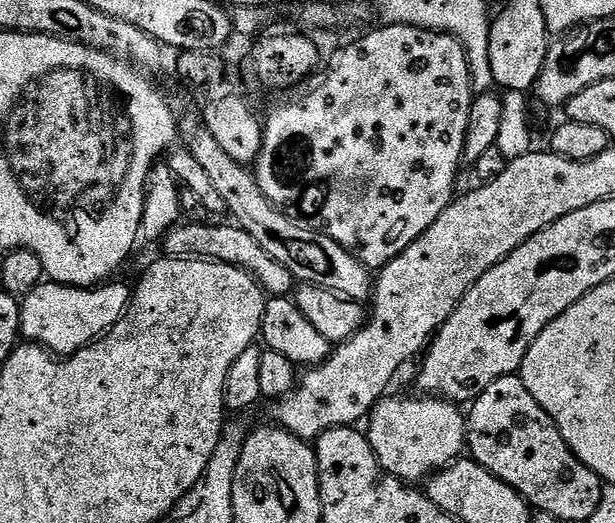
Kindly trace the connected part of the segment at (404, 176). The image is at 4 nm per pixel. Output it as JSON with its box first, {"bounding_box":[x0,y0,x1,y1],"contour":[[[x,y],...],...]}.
{"bounding_box":[253,24,473,270],"contour":[[[389,24],[379,26],[376,32],[371,32],[368,36],[363,36],[360,40],[352,42],[348,48],[340,47],[335,54],[334,59],[330,61],[331,69],[327,72],[327,77],[312,90],[308,96],[303,96],[300,100],[295,100],[292,104],[279,104],[271,113],[268,114],[267,120],[263,124],[263,149],[259,155],[259,159],[253,165],[255,173],[255,181],[259,184],[261,194],[265,194],[265,198],[269,200],[271,205],[280,212],[287,213],[292,218],[298,218],[302,223],[312,227],[316,232],[321,232],[337,242],[345,249],[353,258],[359,260],[369,270],[378,270],[383,268],[393,258],[397,258],[403,251],[409,247],[417,238],[421,238],[421,234],[425,234],[425,230],[429,230],[429,226],[433,226],[433,222],[437,222],[437,218],[441,218],[441,214],[450,206],[451,201],[456,199],[455,183],[459,180],[459,164],[464,163],[463,151],[465,150],[465,134],[469,130],[469,110],[471,109],[471,101],[473,99],[473,89],[471,87],[471,64],[467,61],[467,52],[463,45],[453,36],[448,36],[446,32],[431,32],[428,28],[414,28],[408,24]]]}

